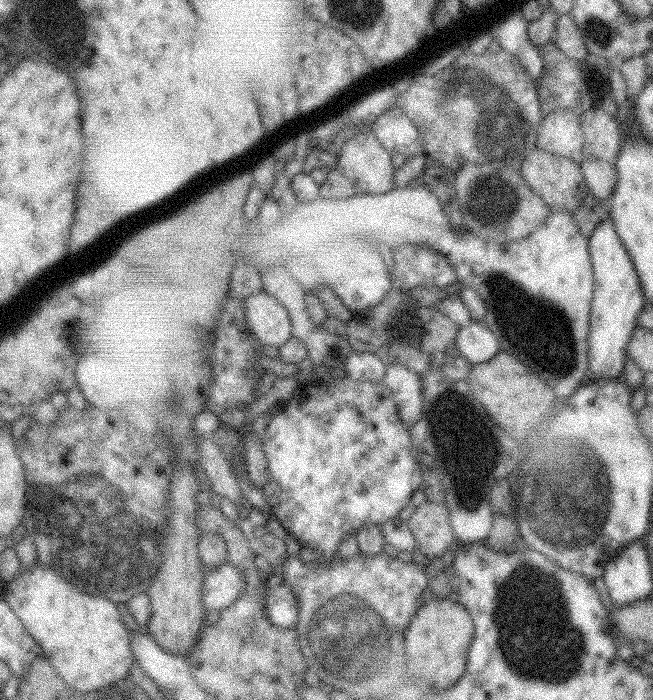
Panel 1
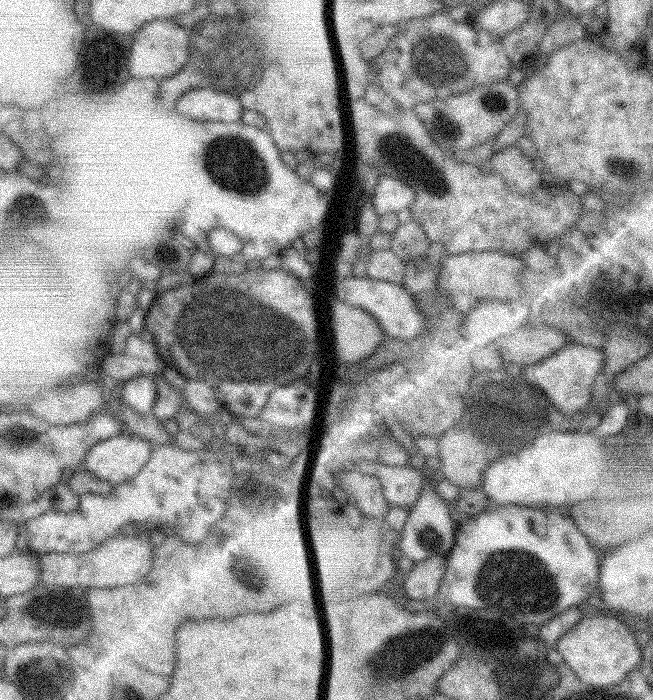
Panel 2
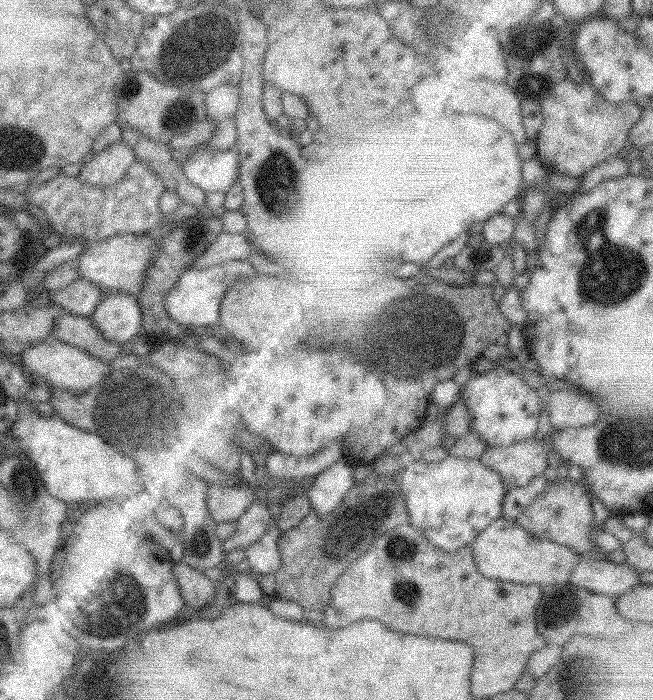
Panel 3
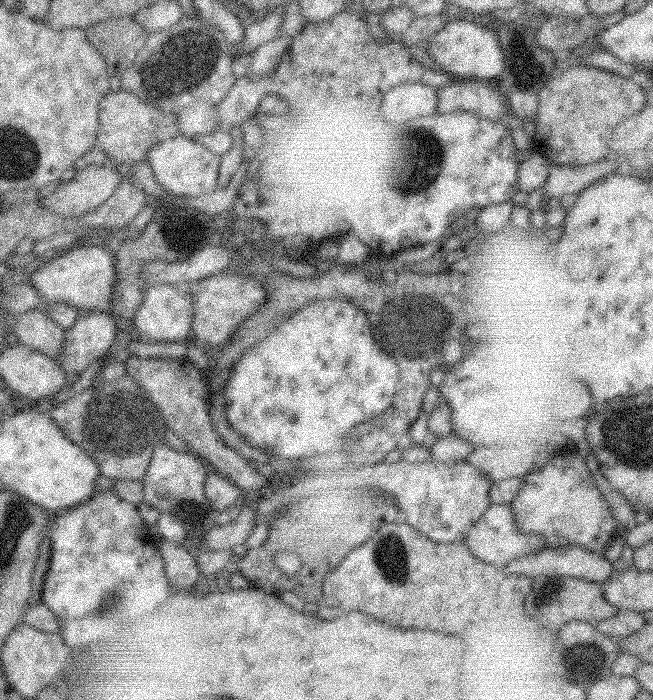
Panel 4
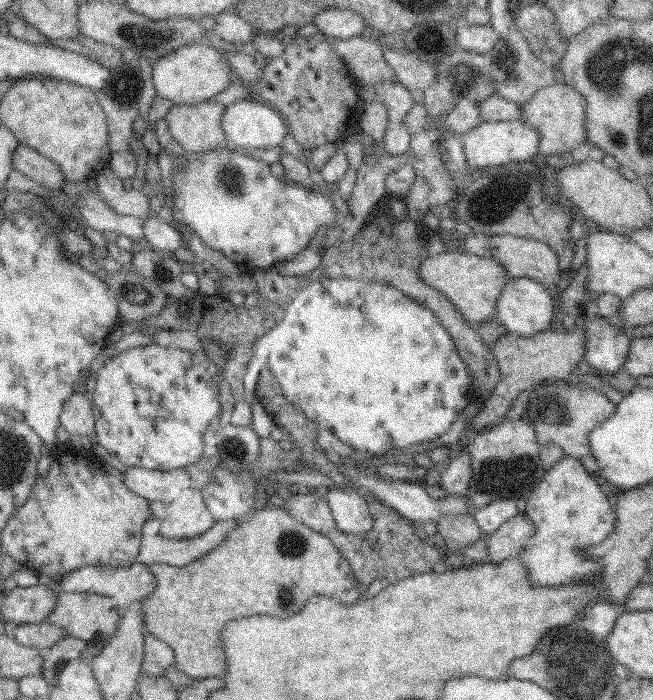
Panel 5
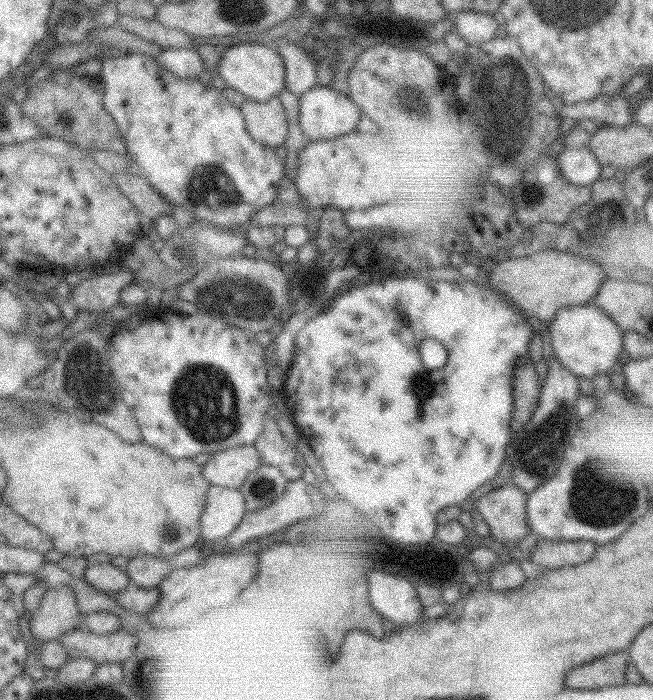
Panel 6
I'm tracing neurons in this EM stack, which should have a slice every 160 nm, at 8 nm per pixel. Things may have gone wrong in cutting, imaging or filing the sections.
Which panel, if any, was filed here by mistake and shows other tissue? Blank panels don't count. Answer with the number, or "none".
1

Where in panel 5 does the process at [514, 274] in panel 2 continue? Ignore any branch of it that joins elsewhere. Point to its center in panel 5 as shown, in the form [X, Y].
[616, 266]

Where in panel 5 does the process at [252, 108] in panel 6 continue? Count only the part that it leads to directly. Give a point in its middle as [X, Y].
[198, 128]

